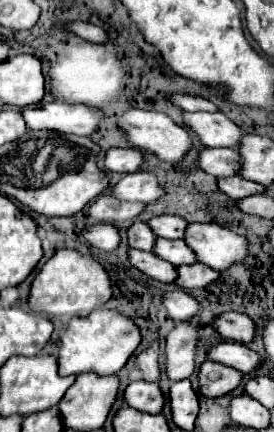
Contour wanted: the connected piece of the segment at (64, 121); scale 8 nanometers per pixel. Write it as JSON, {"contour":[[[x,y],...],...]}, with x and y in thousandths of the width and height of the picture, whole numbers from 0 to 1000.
{"contour":[[[179,236],[135,250],[84,250],[77,269],[106,301],[201,301],[223,310],[332,315],[376,264],[318,245],[259,245],[230,236]]]}

